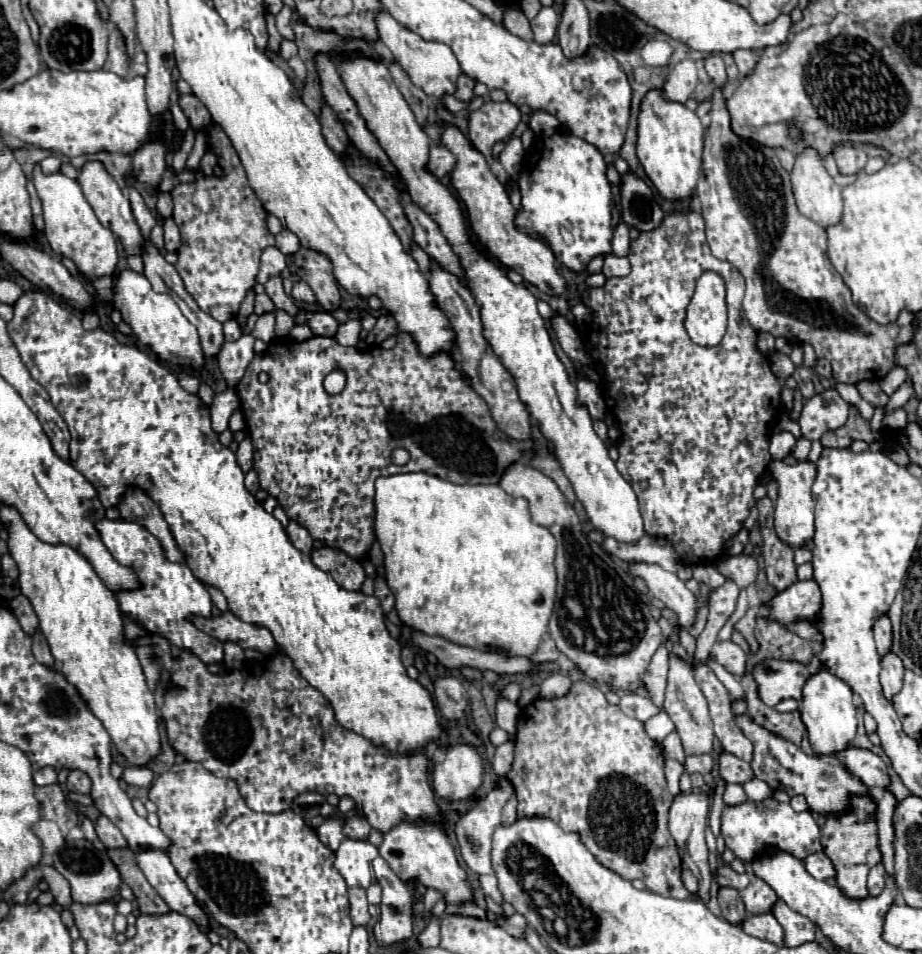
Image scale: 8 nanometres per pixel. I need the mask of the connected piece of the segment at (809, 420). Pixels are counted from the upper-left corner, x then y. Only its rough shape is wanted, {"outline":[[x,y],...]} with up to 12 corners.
{"outline":[[835,389],[803,405],[797,423],[805,439],[845,425],[849,403]]}

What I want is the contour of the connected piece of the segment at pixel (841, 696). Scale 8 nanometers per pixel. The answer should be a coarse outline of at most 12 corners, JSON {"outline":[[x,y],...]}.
{"outline":[[827,669],[803,687],[801,719],[817,755],[857,733],[851,687]]}

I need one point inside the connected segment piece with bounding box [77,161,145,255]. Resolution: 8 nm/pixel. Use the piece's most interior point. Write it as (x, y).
(112, 209)

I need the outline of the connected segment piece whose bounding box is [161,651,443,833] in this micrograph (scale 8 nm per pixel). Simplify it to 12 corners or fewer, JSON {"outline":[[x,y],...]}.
{"outline":[[189,651],[169,743],[249,809],[353,797],[379,833],[443,825],[425,751],[337,725],[285,653],[213,675]]}

